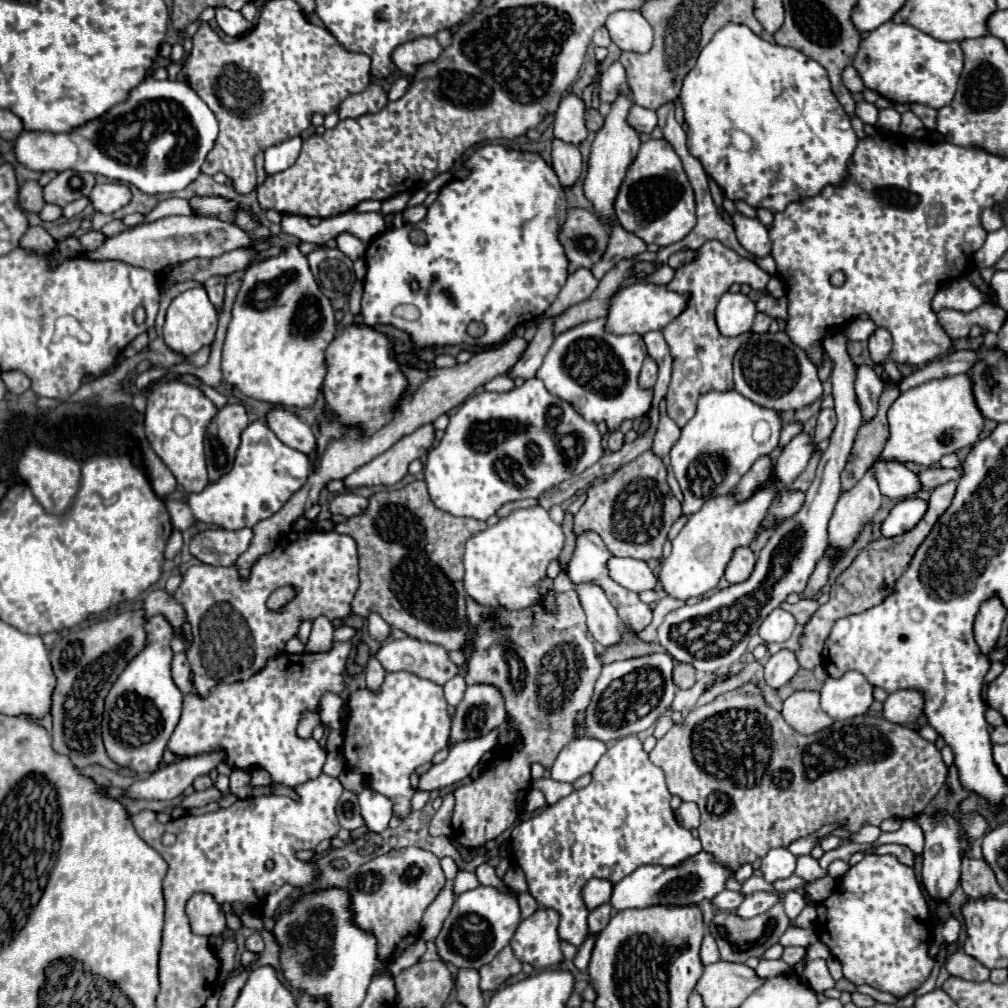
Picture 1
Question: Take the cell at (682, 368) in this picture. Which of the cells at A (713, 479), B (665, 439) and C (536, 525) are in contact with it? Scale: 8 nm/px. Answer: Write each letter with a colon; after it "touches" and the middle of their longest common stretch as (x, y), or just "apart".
A: touches (697, 401)
B: touches (669, 416)
C: apart

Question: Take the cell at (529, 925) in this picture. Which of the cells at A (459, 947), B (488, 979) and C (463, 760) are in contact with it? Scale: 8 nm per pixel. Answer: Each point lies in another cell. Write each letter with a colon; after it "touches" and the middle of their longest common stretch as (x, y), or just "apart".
A: touches (514, 932)
B: touches (515, 954)
C: apart

